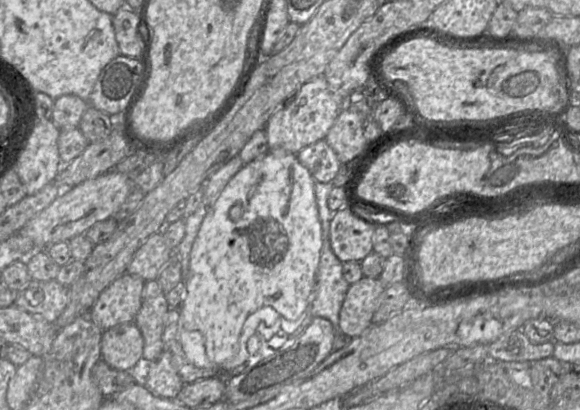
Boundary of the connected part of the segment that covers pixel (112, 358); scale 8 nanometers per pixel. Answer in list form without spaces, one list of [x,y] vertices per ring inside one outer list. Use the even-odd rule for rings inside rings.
[[[135,322],[103,330],[101,359],[117,370],[141,370],[144,339]]]

